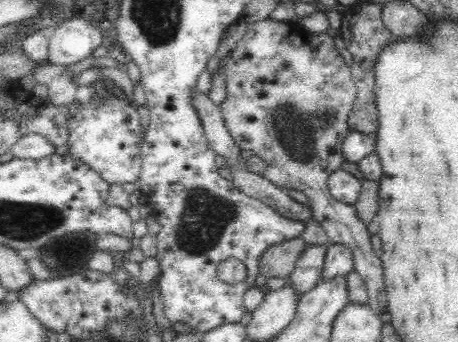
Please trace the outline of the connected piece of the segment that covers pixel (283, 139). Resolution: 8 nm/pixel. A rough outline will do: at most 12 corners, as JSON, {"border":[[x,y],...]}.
{"border":[[248,23],[219,104],[240,150],[304,192],[391,323],[382,262],[335,200],[356,97],[327,32]]}

